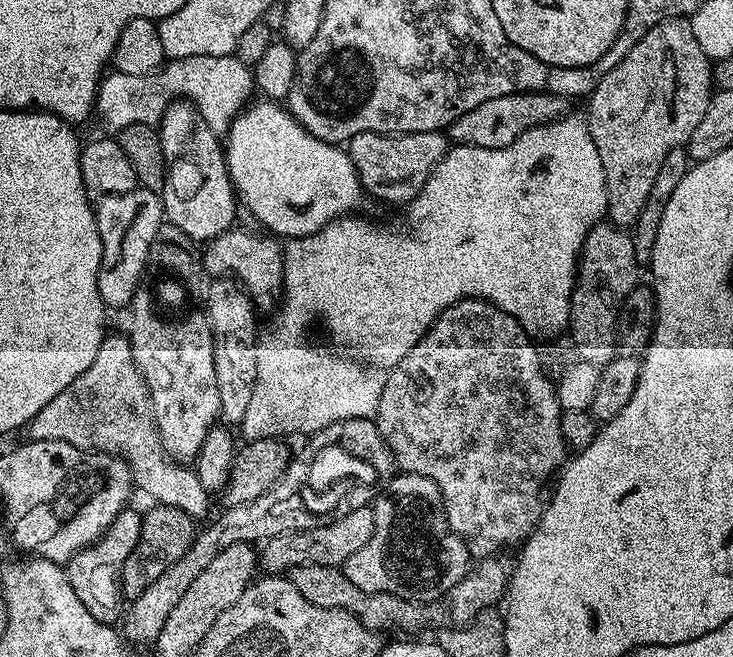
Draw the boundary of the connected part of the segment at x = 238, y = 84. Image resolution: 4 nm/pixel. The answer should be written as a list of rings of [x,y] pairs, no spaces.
[[[199,56],[198,58],[182,58],[165,63],[159,70],[148,76],[138,74],[122,74],[112,70],[100,81],[100,89],[96,92],[95,115],[108,128],[119,130],[135,124],[159,125],[164,111],[169,104],[181,99],[194,104],[208,120],[208,108],[212,100],[216,104],[226,106],[247,105],[253,99],[254,72],[237,58],[230,56]]]

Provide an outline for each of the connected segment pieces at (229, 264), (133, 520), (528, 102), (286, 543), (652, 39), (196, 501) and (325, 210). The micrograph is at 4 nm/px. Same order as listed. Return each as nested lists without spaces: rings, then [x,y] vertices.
[[[233,226],[221,236],[207,241],[202,252],[205,273],[212,278],[235,278],[260,310],[270,307],[272,296],[279,297],[284,287],[284,253],[281,241],[271,235],[263,235],[243,232],[240,226]]]
[[[129,506],[121,510],[118,514],[118,518],[114,518],[114,522],[100,535],[100,539],[95,540],[90,546],[78,550],[69,558],[66,565],[70,582],[74,586],[78,598],[82,598],[82,606],[86,606],[86,610],[90,610],[90,614],[94,614],[94,618],[105,622],[115,621],[115,616],[118,615],[117,617],[119,617],[121,615],[122,597],[120,594],[120,571],[126,562],[126,558],[130,558],[130,554],[142,540],[142,536],[140,536],[140,532],[142,533],[142,516],[139,511],[136,513],[134,508],[135,507]]]
[[[515,92],[502,94],[502,98],[490,98],[490,102],[482,102],[482,106],[474,106],[462,118],[458,118],[446,129],[446,135],[453,145],[478,146],[498,150],[502,146],[510,146],[526,130],[539,128],[552,120],[559,120],[568,111],[569,99],[549,92]]]
[[[352,508],[345,516],[340,516],[337,520],[332,520],[329,524],[310,526],[301,532],[287,532],[281,536],[276,536],[263,545],[259,553],[258,560],[263,571],[268,574],[284,574],[289,570],[297,568],[299,564],[330,564],[333,566],[343,566],[346,558],[366,542],[370,542],[370,536],[374,534],[374,514],[372,508]]]
[[[684,18],[663,20],[642,34],[630,54],[598,82],[586,100],[586,119],[590,138],[598,146],[598,158],[602,158],[608,195],[606,216],[611,223],[625,230],[635,225],[666,154],[687,145],[713,95],[713,61],[703,52]]]
[[[105,335],[98,355],[58,398],[46,402],[28,425],[33,440],[70,442],[87,452],[105,452],[118,456],[132,469],[137,489],[153,496],[156,504],[165,504],[183,512],[185,517],[204,516],[208,512],[210,493],[198,482],[195,471],[168,455],[162,446],[156,422],[152,418],[152,399],[146,382],[134,362],[132,342],[127,335]]]
[[[267,98],[249,103],[233,119],[226,133],[226,161],[228,177],[236,199],[252,211],[256,220],[265,224],[267,231],[276,238],[313,236],[331,222],[357,211],[362,189],[360,179],[350,162],[347,151],[335,144],[314,138],[292,116],[287,107]]]

